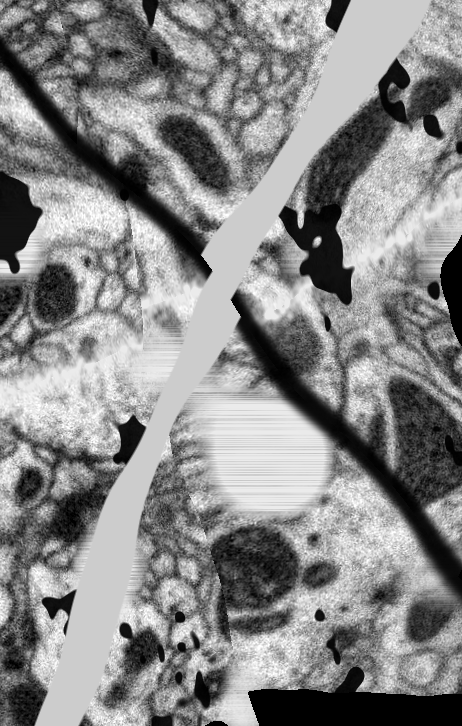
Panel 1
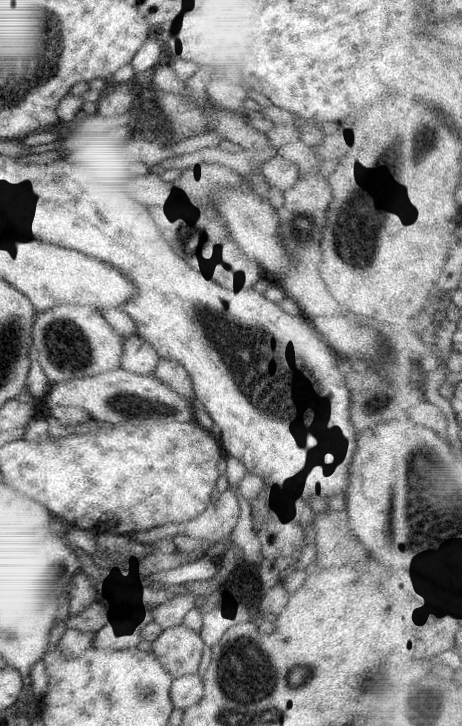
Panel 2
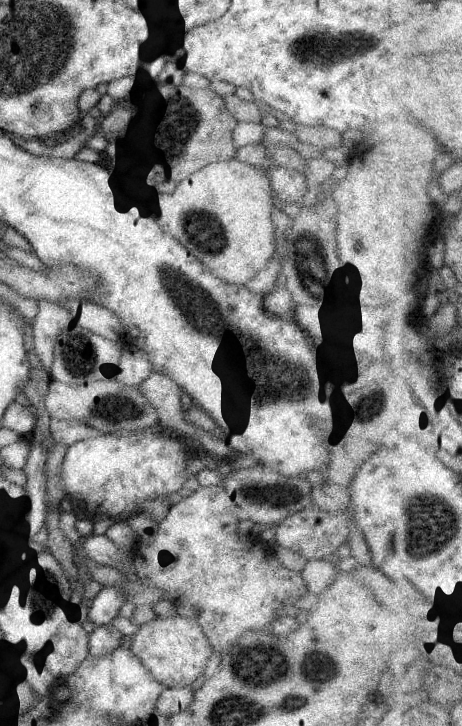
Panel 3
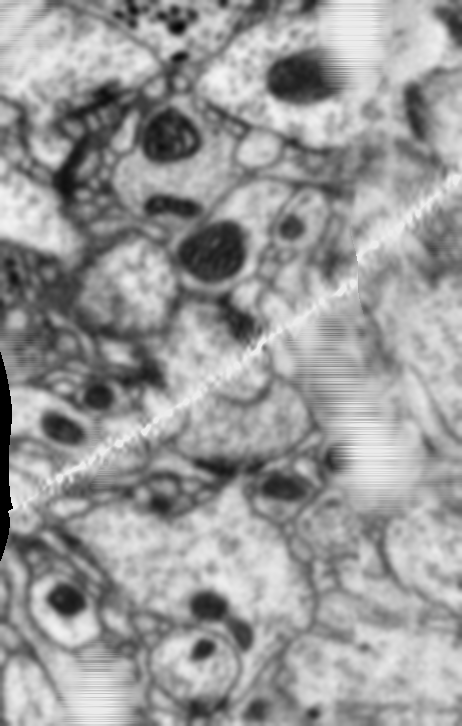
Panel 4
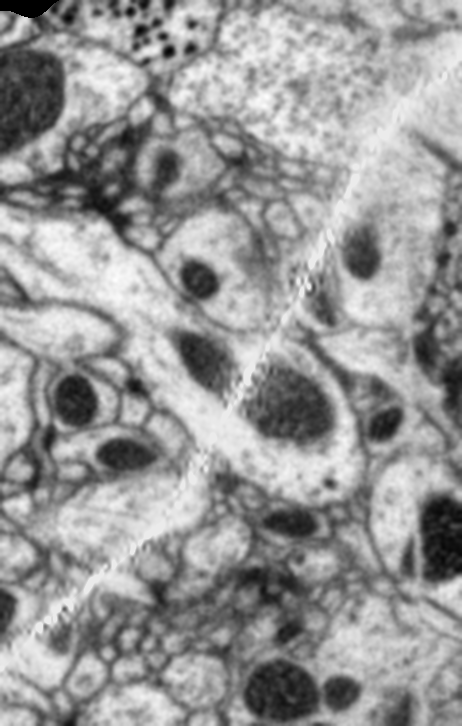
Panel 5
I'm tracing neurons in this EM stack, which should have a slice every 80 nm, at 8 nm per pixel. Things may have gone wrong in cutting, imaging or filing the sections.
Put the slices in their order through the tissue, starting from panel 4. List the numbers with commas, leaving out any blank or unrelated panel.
4, 3, 5, 2, 1

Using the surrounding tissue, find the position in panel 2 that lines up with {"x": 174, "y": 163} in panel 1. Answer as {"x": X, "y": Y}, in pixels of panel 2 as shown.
{"x": 225, "y": 229}

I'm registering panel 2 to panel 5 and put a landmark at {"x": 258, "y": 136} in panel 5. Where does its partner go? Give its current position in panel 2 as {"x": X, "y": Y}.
{"x": 262, "y": 94}

